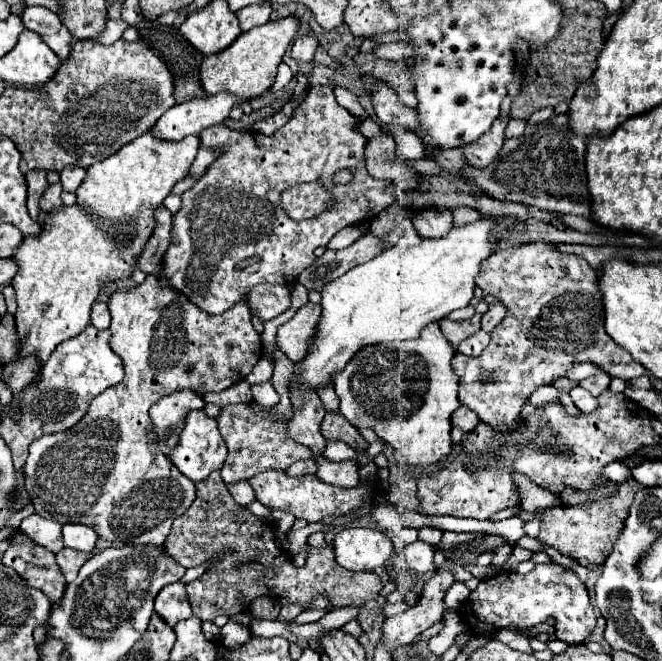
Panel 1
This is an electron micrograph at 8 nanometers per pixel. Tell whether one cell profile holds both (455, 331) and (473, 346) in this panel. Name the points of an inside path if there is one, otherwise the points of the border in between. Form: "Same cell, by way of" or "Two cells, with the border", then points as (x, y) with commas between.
Two cells, with the border (456, 349), (463, 340), (466, 340), (481, 329)

